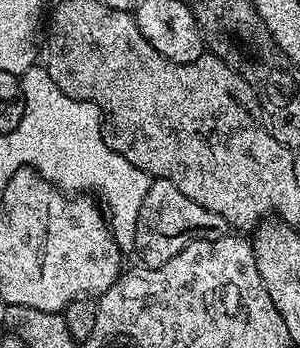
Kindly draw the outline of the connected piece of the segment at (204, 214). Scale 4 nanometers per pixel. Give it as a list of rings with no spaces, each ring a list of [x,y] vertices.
[[[151,179],[148,194],[144,194],[144,203],[140,206],[140,215],[136,217],[136,242],[133,255],[139,256],[141,263],[147,268],[164,266],[168,258],[176,258],[184,246],[201,240],[224,238],[231,231],[228,222],[220,218],[220,214],[212,214],[212,210],[204,210],[200,202],[192,202],[188,194],[176,190],[172,182]]]

